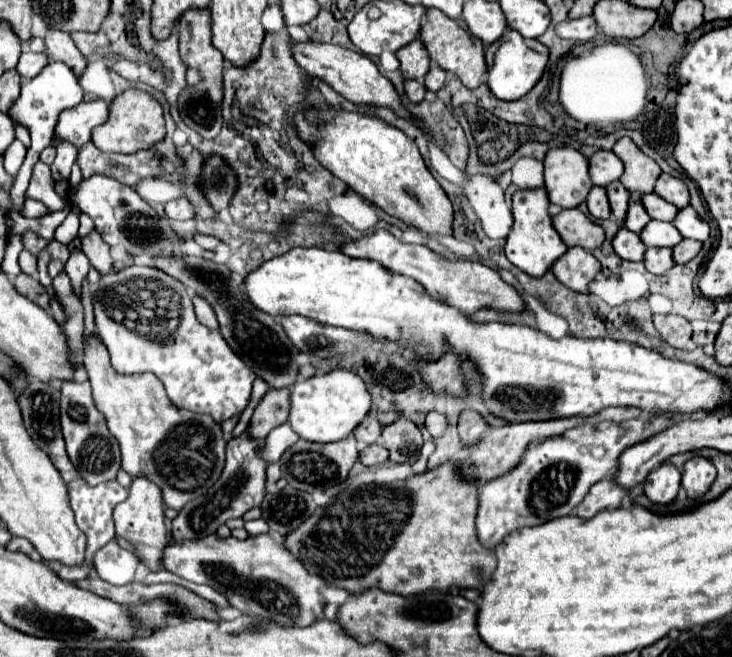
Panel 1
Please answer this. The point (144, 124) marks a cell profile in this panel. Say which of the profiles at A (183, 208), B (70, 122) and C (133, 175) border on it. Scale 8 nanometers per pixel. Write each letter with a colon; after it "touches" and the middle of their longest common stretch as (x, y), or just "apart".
A: apart
B: touches (102, 123)
C: touches (116, 152)

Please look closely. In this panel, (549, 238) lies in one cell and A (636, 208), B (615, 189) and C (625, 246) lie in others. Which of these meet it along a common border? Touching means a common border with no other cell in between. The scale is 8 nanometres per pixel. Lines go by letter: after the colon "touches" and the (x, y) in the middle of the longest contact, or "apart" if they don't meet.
A: apart
B: apart
C: apart

